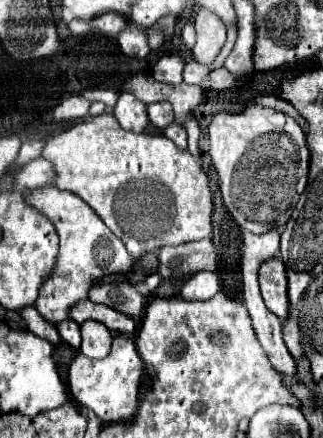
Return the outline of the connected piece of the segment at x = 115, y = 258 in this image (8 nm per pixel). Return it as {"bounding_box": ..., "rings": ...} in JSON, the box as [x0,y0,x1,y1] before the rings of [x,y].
{"bounding_box":[24,187,132,323],"rings":[[[40,187],[40,189],[32,189],[32,191],[26,191],[24,193],[26,197],[26,203],[34,209],[38,209],[40,213],[44,213],[52,225],[56,227],[56,233],[60,237],[60,253],[58,253],[58,259],[56,259],[56,265],[50,273],[50,277],[42,283],[40,287],[40,295],[38,295],[38,301],[36,301],[36,309],[40,311],[40,315],[50,321],[50,323],[60,323],[64,319],[68,319],[68,309],[86,299],[86,293],[88,289],[98,281],[102,279],[104,275],[112,275],[112,273],[126,273],[132,269],[132,259],[124,247],[124,243],[104,225],[104,221],[96,215],[96,211],[78,195],[74,195],[72,191],[60,191],[56,187]]]}

